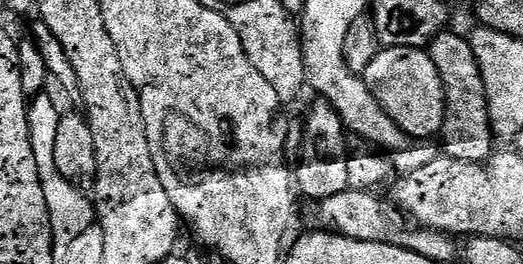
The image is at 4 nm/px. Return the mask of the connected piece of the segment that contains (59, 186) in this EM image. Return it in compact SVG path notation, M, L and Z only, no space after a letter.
M45 94L32 96L29 108L29 136L35 153L35 165L39 169L39 177L43 185L43 197L47 197L47 209L49 210L49 224L53 230L53 241L58 248L66 247L79 233L94 226L95 208L90 196L85 195L78 184L67 181L59 169L55 169L55 133L59 133L59 121L62 115L57 112L55 105L51 105L50 99Z

